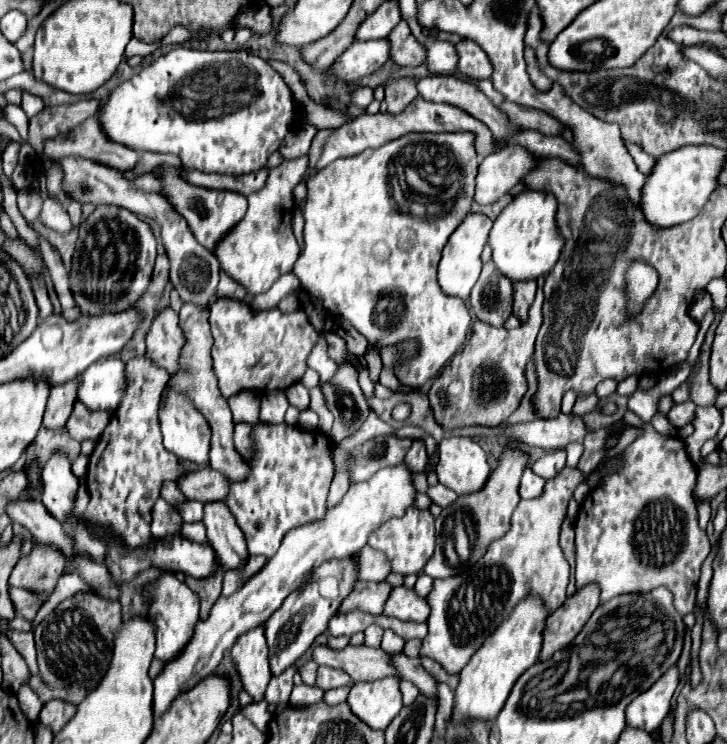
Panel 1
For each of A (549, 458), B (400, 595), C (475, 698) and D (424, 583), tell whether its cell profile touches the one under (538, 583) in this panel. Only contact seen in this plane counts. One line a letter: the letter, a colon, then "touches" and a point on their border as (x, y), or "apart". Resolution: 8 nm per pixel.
A: touches (557, 474)
B: touches (429, 609)
C: touches (502, 623)
D: touches (430, 589)

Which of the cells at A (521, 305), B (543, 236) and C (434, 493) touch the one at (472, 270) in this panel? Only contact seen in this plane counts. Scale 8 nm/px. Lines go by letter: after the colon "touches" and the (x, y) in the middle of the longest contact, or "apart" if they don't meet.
A: apart
B: touches (489, 232)
C: apart

